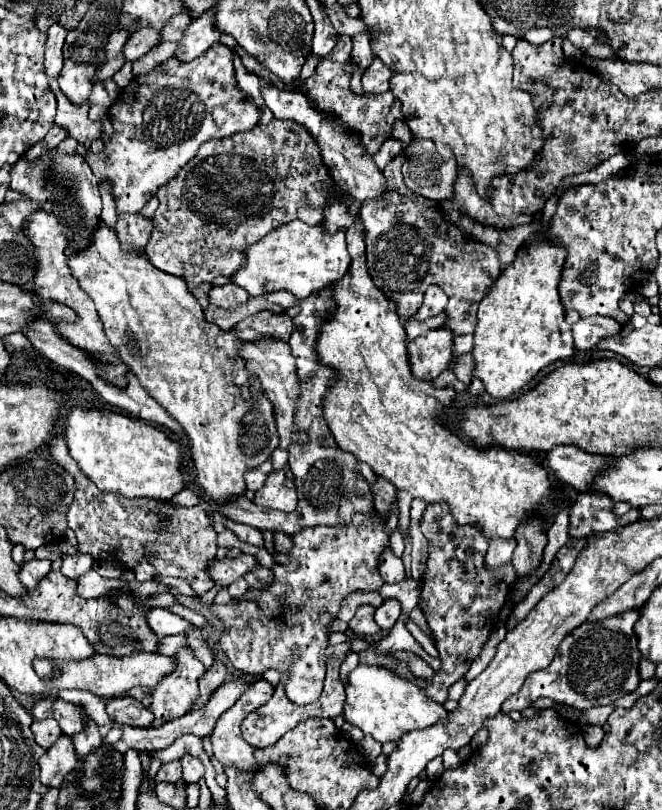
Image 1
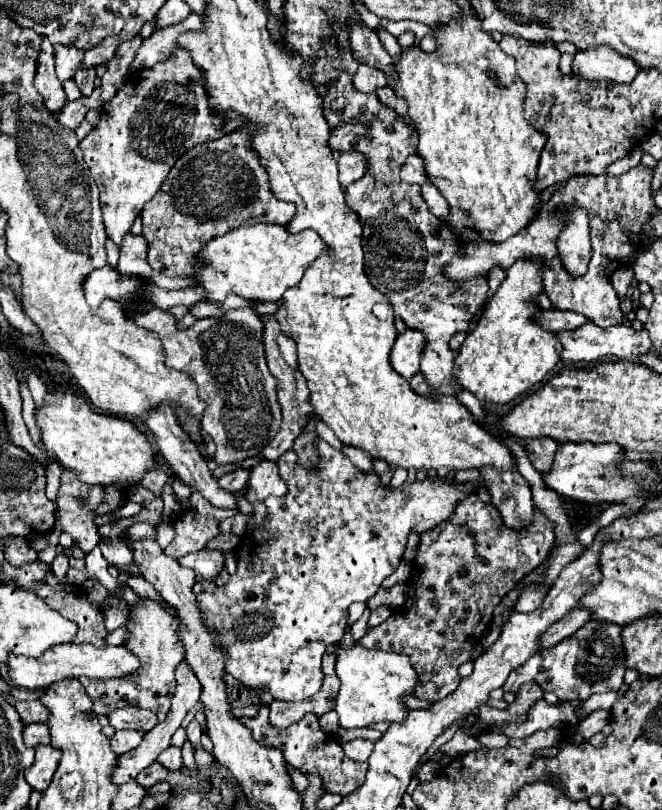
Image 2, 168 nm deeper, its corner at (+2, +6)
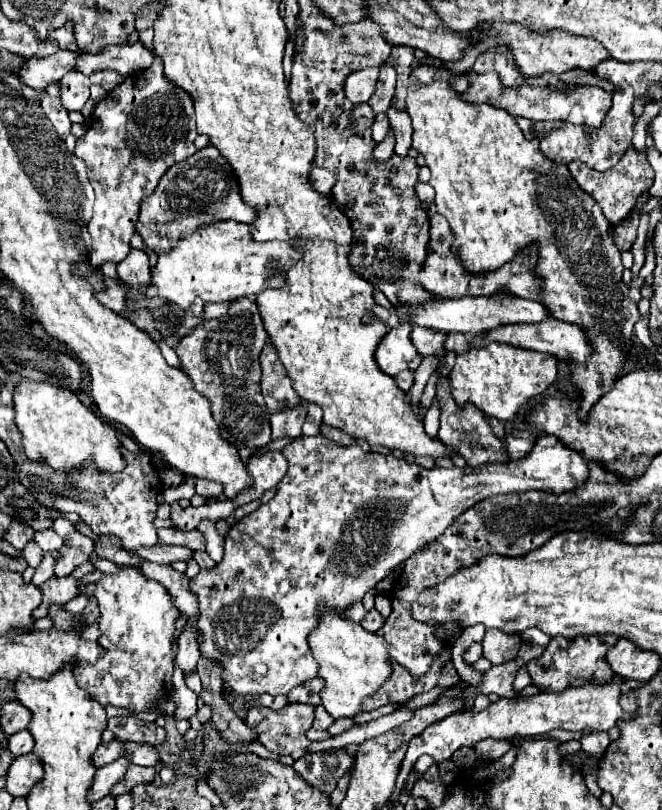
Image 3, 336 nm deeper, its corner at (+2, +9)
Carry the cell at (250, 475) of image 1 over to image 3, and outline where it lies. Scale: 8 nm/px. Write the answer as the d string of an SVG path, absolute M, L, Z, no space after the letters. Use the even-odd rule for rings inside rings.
M199 480L195 486L197 486L197 494L201 496L221 496L223 494L223 486L219 486L219 482L213 482L213 480Z

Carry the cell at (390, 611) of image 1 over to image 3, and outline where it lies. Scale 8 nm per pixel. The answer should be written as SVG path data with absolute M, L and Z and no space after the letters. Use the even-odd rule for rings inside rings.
M373 608L373 610L369 610L369 612L367 612L367 618L365 618L361 624L363 624L369 632L377 632L377 630L383 626L383 622L385 622L385 620L383 620L383 616Z

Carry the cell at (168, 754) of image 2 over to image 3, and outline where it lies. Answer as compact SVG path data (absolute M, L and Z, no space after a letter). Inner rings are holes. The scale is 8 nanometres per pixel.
M127 742L125 746L129 746L129 750L125 750L125 752L131 756L133 764L153 766L153 764L161 762L159 750L155 746L151 746L151 744L133 744L133 742Z

